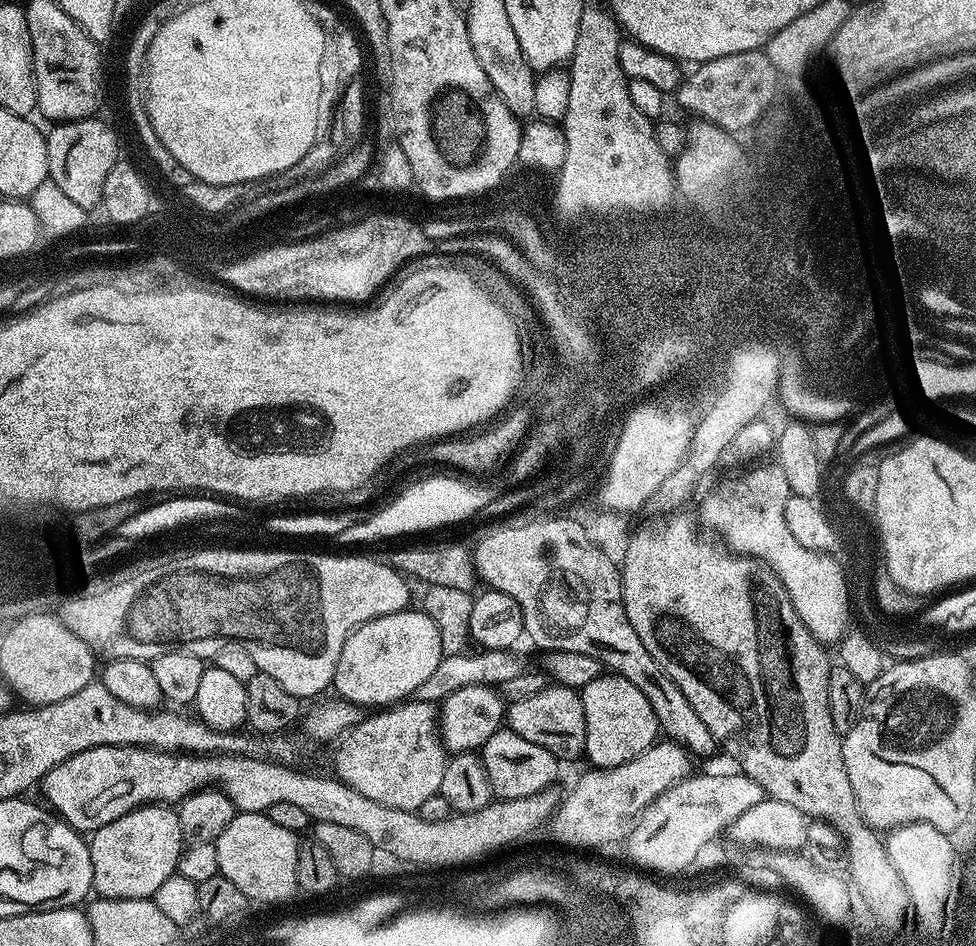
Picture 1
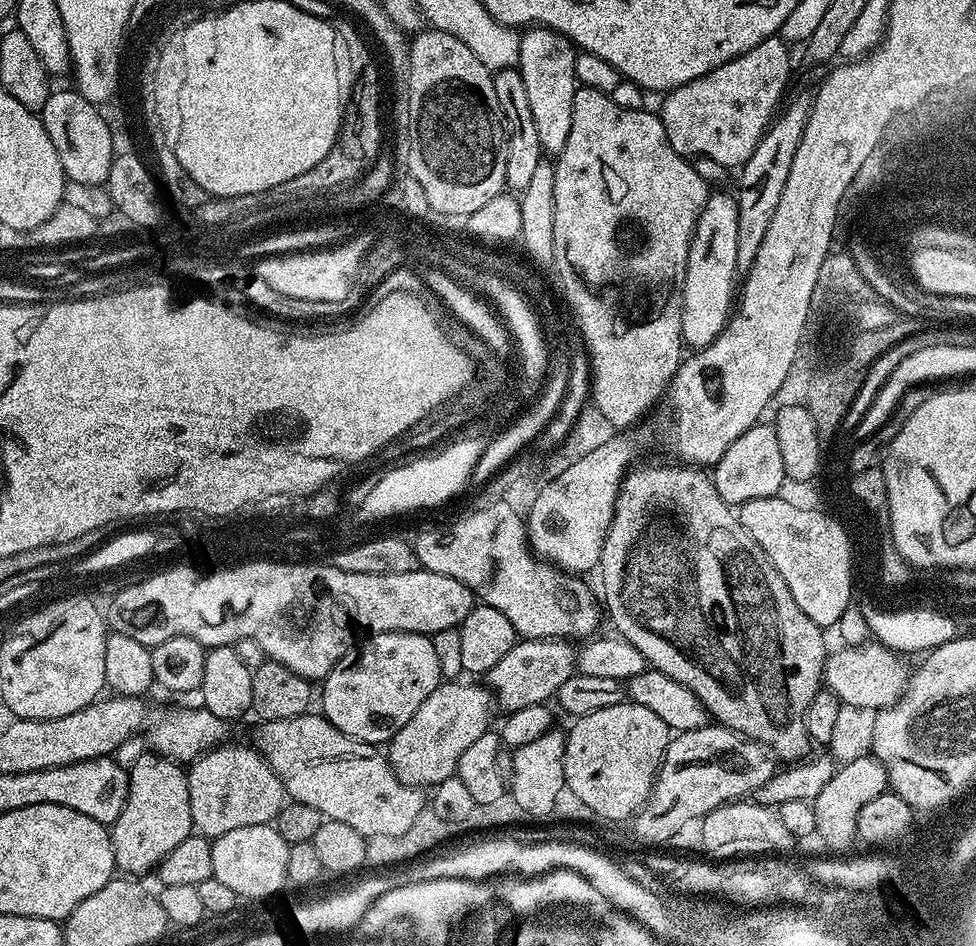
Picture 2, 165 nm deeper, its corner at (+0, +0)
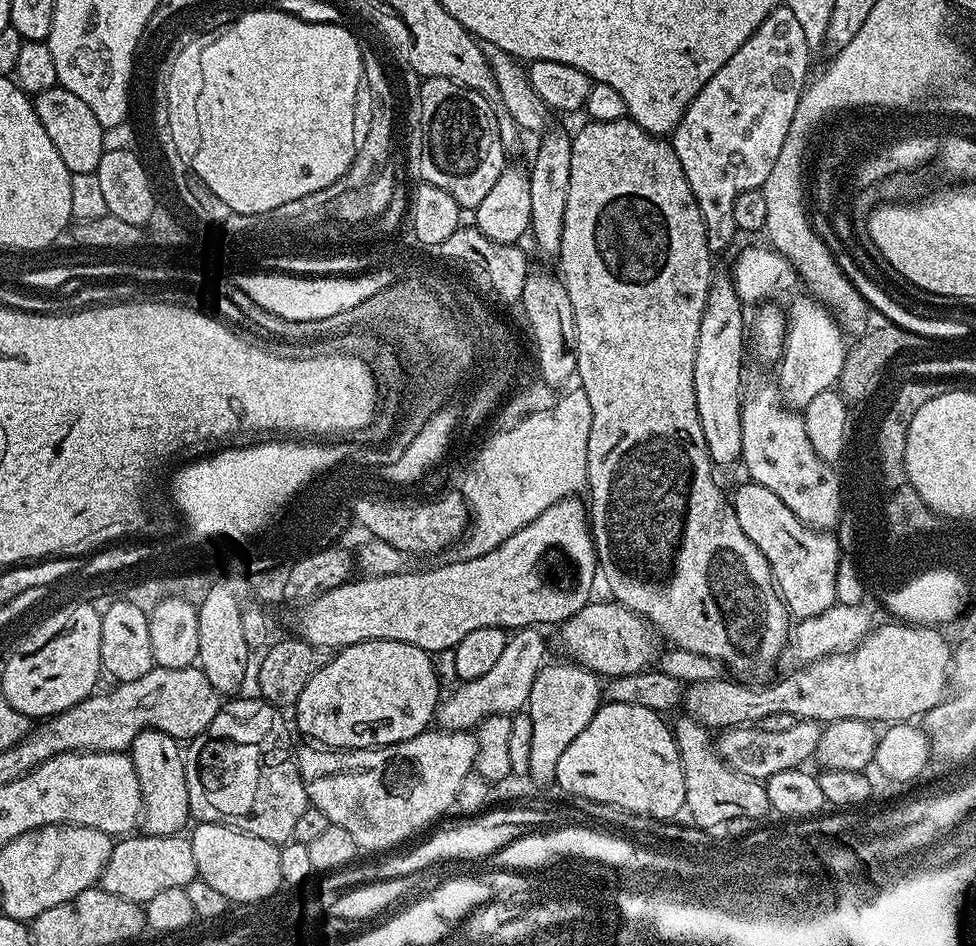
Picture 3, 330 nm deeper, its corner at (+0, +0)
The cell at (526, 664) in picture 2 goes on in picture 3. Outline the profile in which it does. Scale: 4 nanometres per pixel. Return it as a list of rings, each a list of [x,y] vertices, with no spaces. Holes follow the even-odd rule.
[[[589,602],[569,620],[559,625],[560,644],[569,652],[571,659],[583,668],[589,668],[600,678],[638,674],[657,659],[658,633],[644,617],[631,612],[626,606],[615,602],[596,604]]]

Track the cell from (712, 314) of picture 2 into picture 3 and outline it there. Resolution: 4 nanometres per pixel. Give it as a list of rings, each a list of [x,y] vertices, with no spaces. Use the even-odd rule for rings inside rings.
[[[717,275],[708,291],[702,322],[698,326],[694,358],[694,402],[698,402],[698,422],[712,463],[716,466],[737,463],[742,450],[740,371],[744,368],[744,340],[746,344],[744,311],[745,305],[734,290],[731,275]]]

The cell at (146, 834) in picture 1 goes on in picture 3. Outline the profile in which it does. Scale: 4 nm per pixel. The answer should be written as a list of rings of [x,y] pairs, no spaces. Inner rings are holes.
[[[148,728],[138,734],[138,738],[134,738],[130,755],[142,794],[143,831],[150,836],[175,836],[183,833],[189,827],[190,813],[181,741],[162,730]]]

